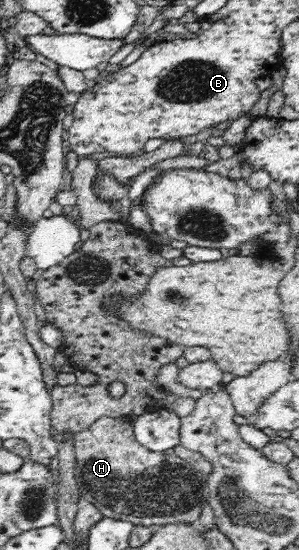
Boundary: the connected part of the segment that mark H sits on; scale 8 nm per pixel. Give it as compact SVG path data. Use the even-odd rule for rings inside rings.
M102 416L75 433L73 441L79 492L104 517L140 526L197 524L208 500L208 476L183 458L152 452L142 446L136 440L132 423Z

